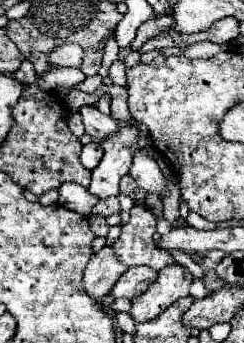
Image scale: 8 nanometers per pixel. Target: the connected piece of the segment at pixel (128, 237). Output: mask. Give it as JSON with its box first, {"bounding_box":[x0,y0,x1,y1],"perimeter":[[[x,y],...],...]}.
{"bounding_box":[113,205,175,271],"perimeter":[[[135,205],[129,213],[131,219],[121,227],[121,235],[113,245],[117,259],[121,259],[121,263],[125,263],[127,267],[147,265],[155,271],[173,265],[175,259],[167,251],[157,249],[153,243],[153,213],[141,205]]]}

